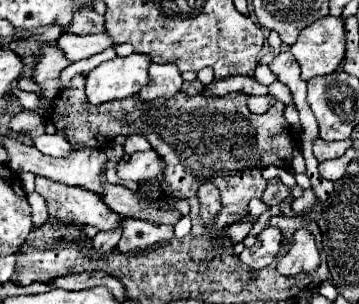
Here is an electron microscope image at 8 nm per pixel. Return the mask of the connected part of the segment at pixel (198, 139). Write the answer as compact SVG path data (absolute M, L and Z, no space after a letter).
M77 74L65 90L59 92L59 96L53 100L53 108L49 112L49 122L61 132L67 132L67 140L73 146L93 146L93 148L105 148L115 136L131 136L131 134L143 134L153 150L159 152L159 156L165 160L165 174L161 180L161 192L167 198L185 198L189 200L189 206L199 206L197 200L197 188L201 184L215 184L221 192L221 210L217 214L217 234L239 222L249 214L249 200L251 198L261 198L267 180L263 180L261 170L267 164L275 164L279 168L289 168L291 158L293 158L293 148L297 146L297 140L293 140L291 126L283 116L283 104L275 102L275 106L265 112L263 116L251 114L247 108L247 94L227 94L227 96L207 96L207 94L185 94L177 92L175 96L169 98L159 98L159 100L139 100L139 96L131 96L125 100L115 100L107 102L101 106L91 106L87 104L85 98L85 76Z

